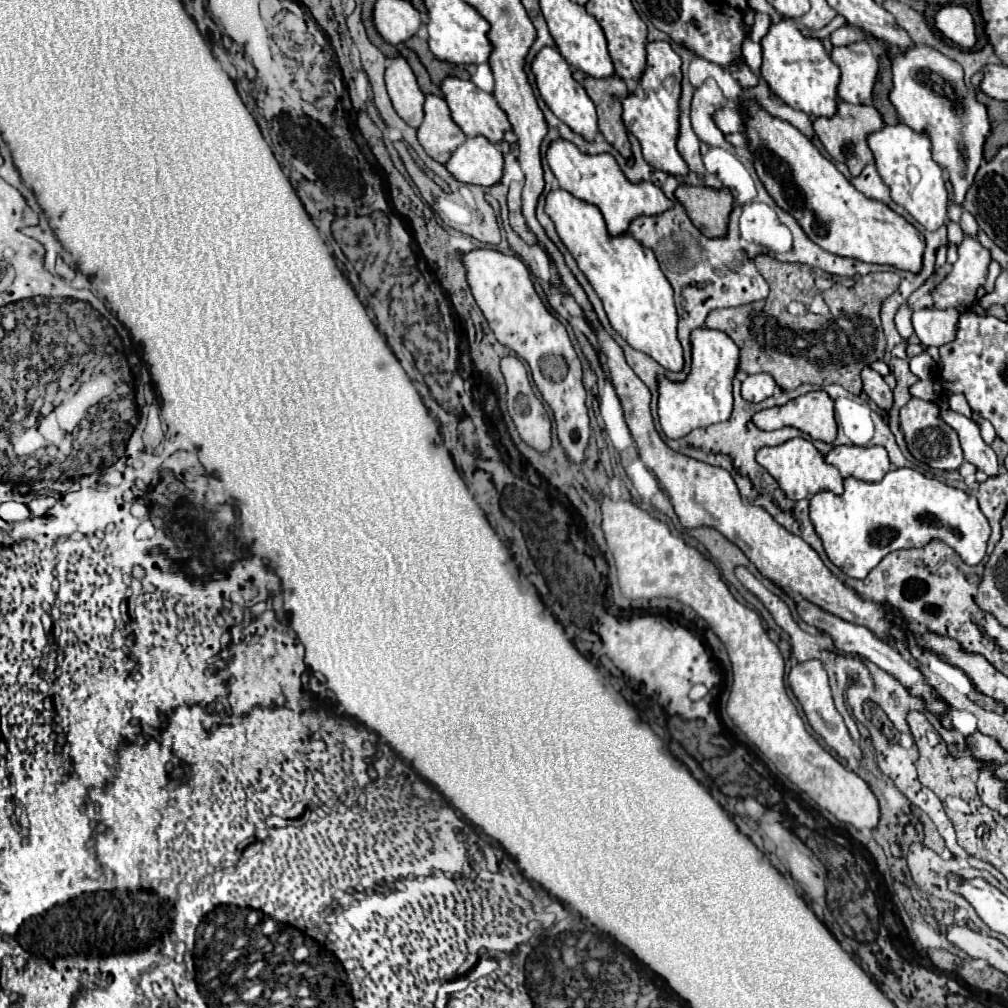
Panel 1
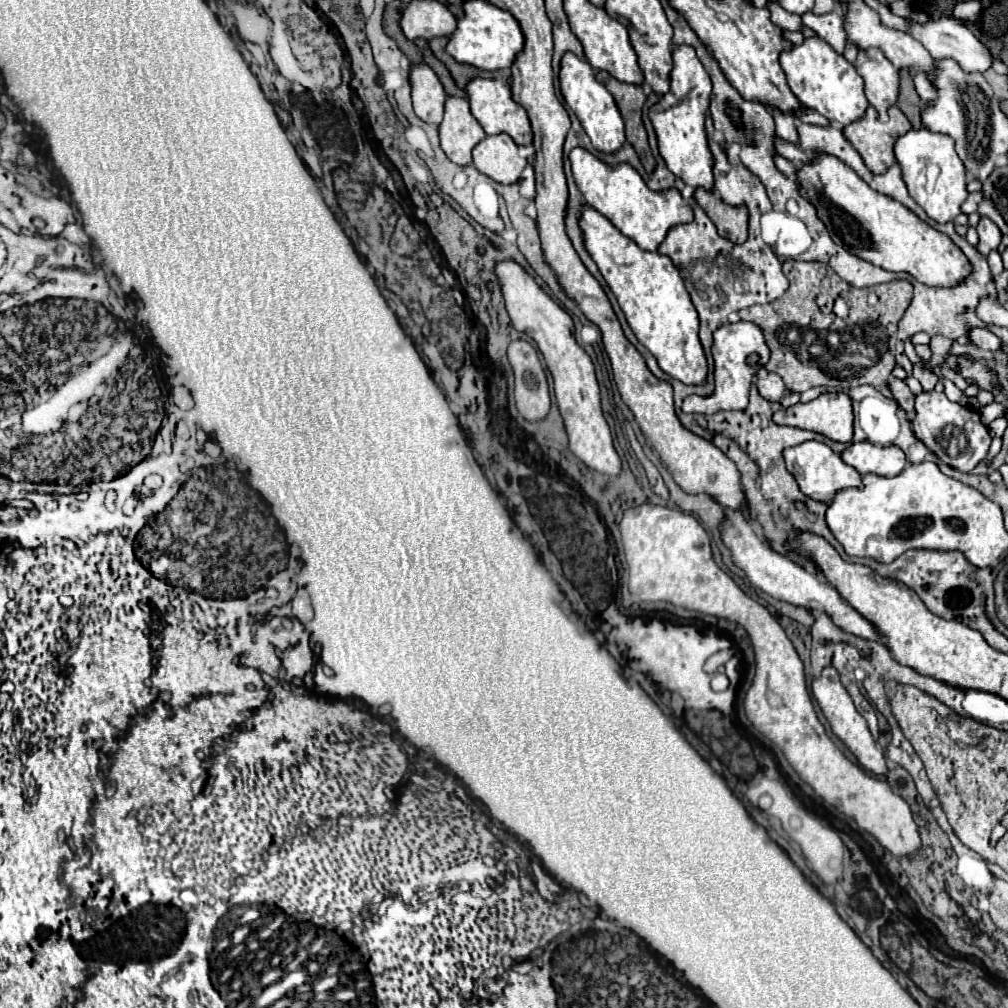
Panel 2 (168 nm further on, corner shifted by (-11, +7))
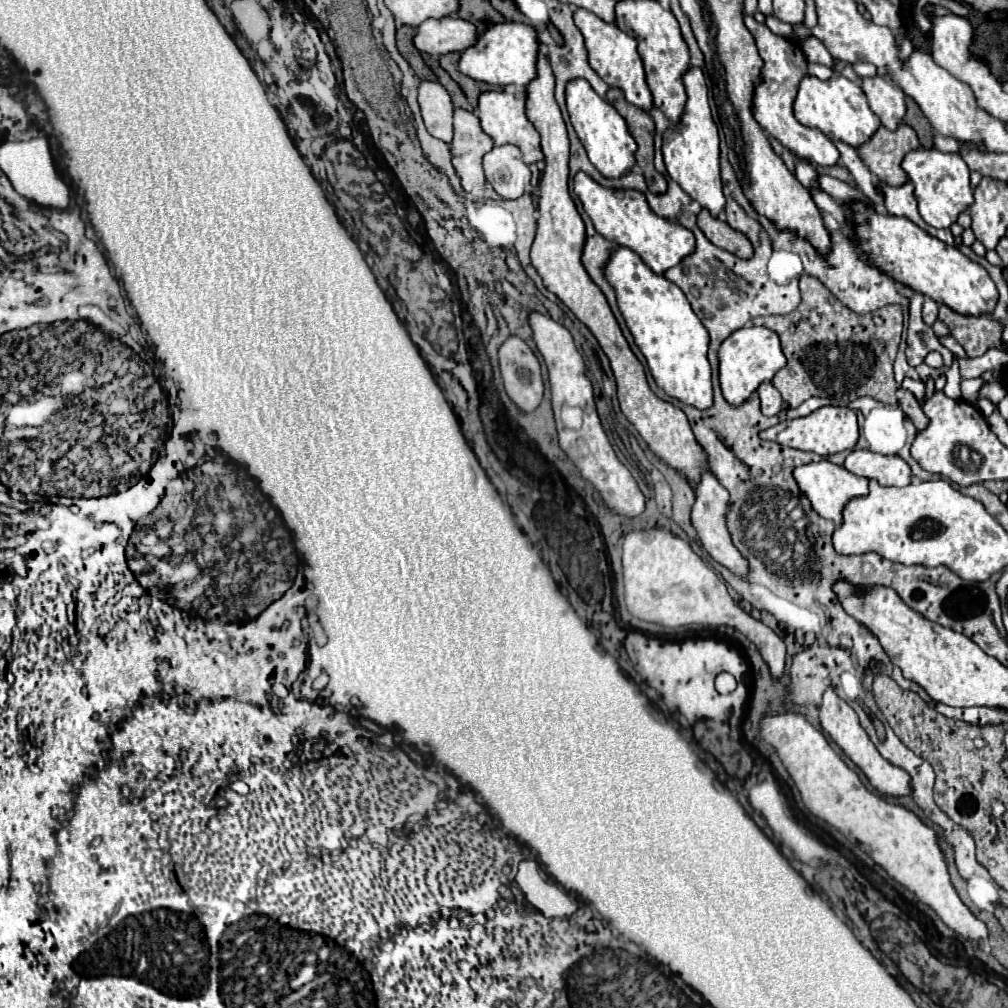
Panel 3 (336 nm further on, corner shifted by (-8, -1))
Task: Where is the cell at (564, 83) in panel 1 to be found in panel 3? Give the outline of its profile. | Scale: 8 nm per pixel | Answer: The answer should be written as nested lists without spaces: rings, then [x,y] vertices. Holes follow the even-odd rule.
[[[580,80],[570,82],[568,90],[566,90],[566,104],[568,104],[572,126],[580,138],[580,142],[584,144],[590,162],[596,166],[596,170],[604,178],[620,178],[636,166],[636,158],[634,158],[636,140],[628,132],[624,118],[616,112],[616,108],[612,104],[602,100],[592,90],[592,86],[588,86],[588,82],[580,82]]]

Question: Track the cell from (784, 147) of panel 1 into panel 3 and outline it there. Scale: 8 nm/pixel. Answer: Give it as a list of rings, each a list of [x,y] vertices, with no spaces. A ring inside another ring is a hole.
[[[862,202],[850,204],[852,212],[850,218],[854,222],[856,238],[862,240],[858,246],[862,260],[870,266],[876,266],[892,280],[910,286],[912,290],[922,292],[924,296],[932,298],[938,304],[948,306],[950,310],[964,314],[964,316],[982,316],[992,314],[998,302],[998,290],[988,276],[988,272],[966,258],[958,248],[940,242],[938,238],[930,236],[914,222],[896,216],[884,216]]]

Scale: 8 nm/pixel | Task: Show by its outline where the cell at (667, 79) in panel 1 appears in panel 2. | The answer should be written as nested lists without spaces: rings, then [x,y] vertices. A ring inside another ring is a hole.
[[[679,44],[672,50],[673,69],[670,73],[670,90],[654,104],[649,115],[659,144],[659,154],[667,168],[693,188],[713,190],[713,158],[705,136],[705,112],[709,108],[711,80],[705,72],[695,50],[687,44]]]

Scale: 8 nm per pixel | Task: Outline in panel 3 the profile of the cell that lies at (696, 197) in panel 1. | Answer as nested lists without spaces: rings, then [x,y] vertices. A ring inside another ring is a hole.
[[[702,210],[698,214],[698,228],[704,232],[704,236],[718,248],[732,252],[738,258],[752,258],[754,250],[752,244],[748,242],[748,238],[744,238],[744,234],[732,230],[726,222],[722,222],[720,218],[714,218],[712,214],[708,214],[708,210]]]

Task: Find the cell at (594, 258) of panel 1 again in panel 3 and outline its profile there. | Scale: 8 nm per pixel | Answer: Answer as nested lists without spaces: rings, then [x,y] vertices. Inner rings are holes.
[[[616,248],[606,264],[606,278],[614,286],[620,312],[630,328],[634,342],[646,356],[648,368],[658,384],[670,398],[682,404],[706,410],[712,406],[712,382],[708,364],[710,336],[700,318],[690,308],[684,292],[668,282],[664,276],[652,272],[642,258],[628,250]]]

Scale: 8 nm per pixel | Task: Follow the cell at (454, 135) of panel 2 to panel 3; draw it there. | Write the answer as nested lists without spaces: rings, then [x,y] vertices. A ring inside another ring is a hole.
[[[458,108],[454,114],[454,140],[452,162],[462,178],[462,186],[466,192],[472,190],[474,184],[484,184],[484,168],[482,156],[494,148],[494,140],[482,130],[480,118],[468,110]]]

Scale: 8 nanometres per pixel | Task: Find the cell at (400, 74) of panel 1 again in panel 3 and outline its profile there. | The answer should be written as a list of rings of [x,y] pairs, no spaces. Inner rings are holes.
[[[420,82],[418,102],[422,106],[422,118],[428,132],[444,142],[452,142],[452,114],[454,104],[450,94],[440,82]]]

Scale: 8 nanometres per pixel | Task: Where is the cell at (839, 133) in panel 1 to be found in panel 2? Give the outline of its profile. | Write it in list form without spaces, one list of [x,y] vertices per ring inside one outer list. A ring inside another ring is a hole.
[[[873,106],[867,108],[867,112],[863,114],[863,118],[847,124],[843,128],[843,136],[851,142],[851,146],[861,154],[865,166],[873,172],[873,174],[881,174],[883,170],[887,170],[891,164],[895,164],[895,156],[893,156],[893,144],[895,140],[905,134],[907,130],[911,130],[911,124],[909,120],[905,118],[905,114],[897,108],[897,106],[891,106],[887,110],[887,120],[883,122],[877,114],[877,110]]]

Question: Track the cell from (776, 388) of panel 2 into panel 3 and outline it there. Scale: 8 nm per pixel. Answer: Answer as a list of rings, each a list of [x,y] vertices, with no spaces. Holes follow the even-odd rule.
[[[764,382],[758,386],[758,396],[762,402],[762,414],[764,416],[776,416],[782,410],[782,396],[780,392],[774,388],[772,382]]]

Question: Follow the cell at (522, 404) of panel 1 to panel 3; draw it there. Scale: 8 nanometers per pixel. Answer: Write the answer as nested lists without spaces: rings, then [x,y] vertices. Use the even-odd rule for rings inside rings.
[[[510,336],[500,346],[498,358],[508,396],[520,410],[532,412],[544,394],[541,366],[534,352],[522,338]]]

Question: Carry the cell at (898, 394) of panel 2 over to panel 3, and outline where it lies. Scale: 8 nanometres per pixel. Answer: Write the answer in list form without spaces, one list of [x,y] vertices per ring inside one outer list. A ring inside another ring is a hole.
[[[908,390],[900,392],[900,406],[902,406],[904,414],[914,422],[914,426],[918,430],[924,430],[930,424],[928,416],[922,412],[922,406],[920,406],[920,402],[916,400],[916,396],[912,392],[908,392]]]

